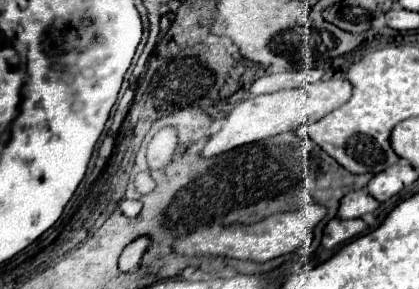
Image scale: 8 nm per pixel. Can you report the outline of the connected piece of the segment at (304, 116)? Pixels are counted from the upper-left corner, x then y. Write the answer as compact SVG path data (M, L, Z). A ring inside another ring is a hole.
M320 80L314 84L306 84L304 88L280 90L274 94L256 96L236 104L230 114L224 118L222 128L210 136L202 150L202 158L212 158L216 154L224 154L244 144L258 142L258 138L270 138L282 132L300 130L300 126L308 126L318 122L324 114L332 112L336 106L342 106L350 98L350 84L346 80Z

